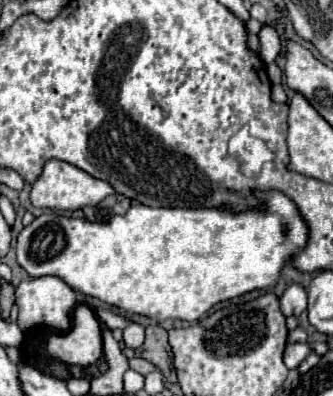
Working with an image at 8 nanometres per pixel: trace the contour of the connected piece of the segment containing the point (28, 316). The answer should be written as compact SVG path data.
M38 277L38 279L26 279L16 287L16 305L18 305L18 327L22 331L44 325L54 327L58 331L70 329L70 313L76 307L76 293L58 277Z

